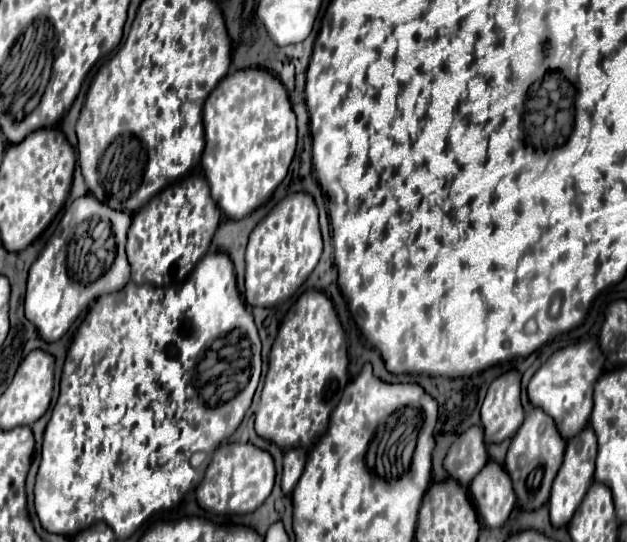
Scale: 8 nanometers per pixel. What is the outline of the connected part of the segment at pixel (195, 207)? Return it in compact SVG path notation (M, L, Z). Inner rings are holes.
M187 175L187 177L181 177L179 183L167 185L145 207L141 207L133 215L133 223L127 233L127 247L125 247L129 265L131 265L131 281L135 283L151 281L151 285L157 285L157 287L185 281L185 275L189 275L189 271L193 271L197 261L207 253L207 247L219 225L219 219L221 219L221 211L217 203L213 203L209 195L209 183L203 175Z

